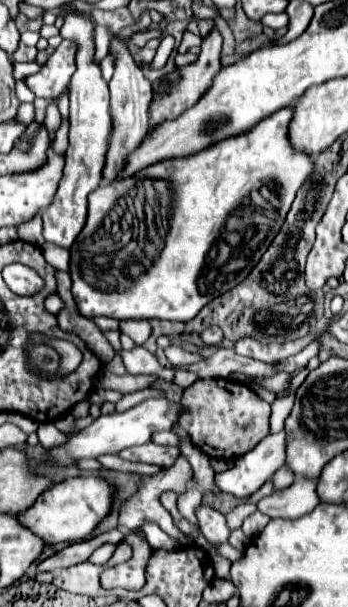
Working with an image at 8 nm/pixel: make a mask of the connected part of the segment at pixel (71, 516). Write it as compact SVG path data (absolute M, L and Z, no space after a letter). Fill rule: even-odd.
M93 475L65 479L63 483L57 483L53 489L43 493L31 509L19 513L19 519L23 519L23 525L31 527L35 535L43 535L43 539L47 539L47 545L55 545L63 541L83 541L111 513L115 493L117 493L115 485Z

